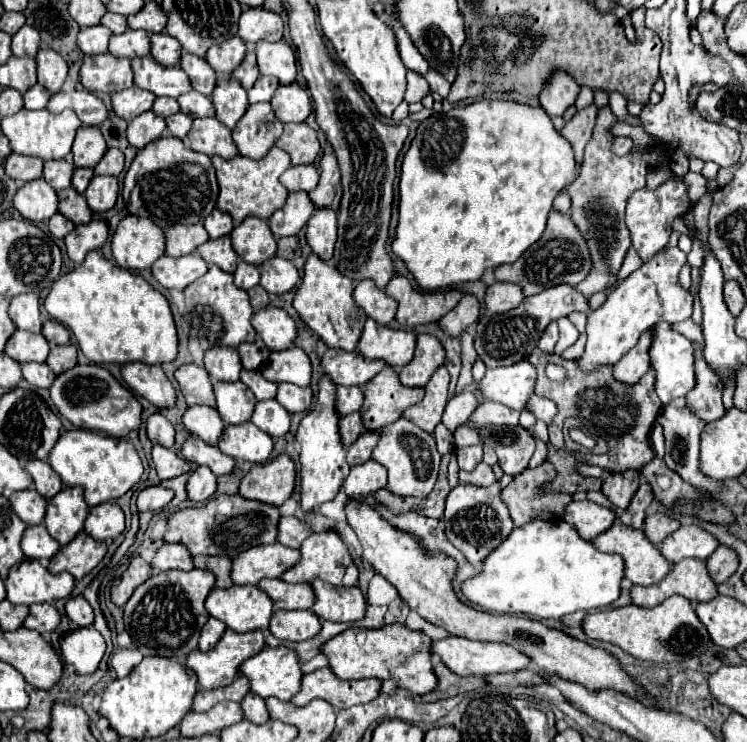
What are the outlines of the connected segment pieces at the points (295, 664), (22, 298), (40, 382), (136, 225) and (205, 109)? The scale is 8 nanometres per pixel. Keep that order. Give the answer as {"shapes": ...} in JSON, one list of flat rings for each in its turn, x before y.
{"shapes":[[[278,646,278,648,264,648,262,652,258,652,256,656,244,660,238,668,238,672,248,678,250,682,250,692,258,694,260,698,278,698,278,700,290,700,298,688,300,688,300,678,302,678,302,672,300,672,300,660,298,656,294,654,294,650,290,648,284,648,284,646]],[[20,294,10,300,8,314,18,330,40,332,40,310,38,310,38,296,36,294]],[[22,364,22,374,24,374,24,380,32,386,38,386,38,388,50,388,52,382,56,380,56,374,48,368,48,364]],[[128,214,112,236,112,254,120,268,150,268,164,254,164,232,150,218]],[[190,90,182,96,178,96,180,112,186,112,192,118,202,118,202,116,214,116,214,106,212,100,196,90]]]}

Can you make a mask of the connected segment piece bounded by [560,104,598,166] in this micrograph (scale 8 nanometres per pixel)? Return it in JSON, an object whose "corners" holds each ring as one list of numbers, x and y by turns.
{"corners":[[594,104,584,108,584,110,578,110,578,114,570,122,566,122,566,126,560,130,560,134,570,142,578,166,582,164,584,148,586,148,590,136,592,136,592,128,594,128,594,122,596,122,596,112,598,112,598,108]]}

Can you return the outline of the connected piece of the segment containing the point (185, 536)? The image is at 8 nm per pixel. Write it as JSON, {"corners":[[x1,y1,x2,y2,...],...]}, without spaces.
{"corners":[[218,496,200,508,178,510,168,518,168,530,164,532,164,542,182,542,192,556,196,554,216,554,236,558,236,554,246,552,258,544,276,542,280,512,274,506,262,502,244,500,242,496]]}

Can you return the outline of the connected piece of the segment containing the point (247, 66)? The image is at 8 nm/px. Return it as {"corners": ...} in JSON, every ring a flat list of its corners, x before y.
{"corners":[[248,46,248,52,246,52,246,56,244,56,242,64,240,64,240,66,238,66,238,68,232,72,232,76,234,76,234,78,238,78,246,90,250,90,250,88,254,86,256,78,260,76,258,66,256,66,256,54,254,54,254,46]]}

